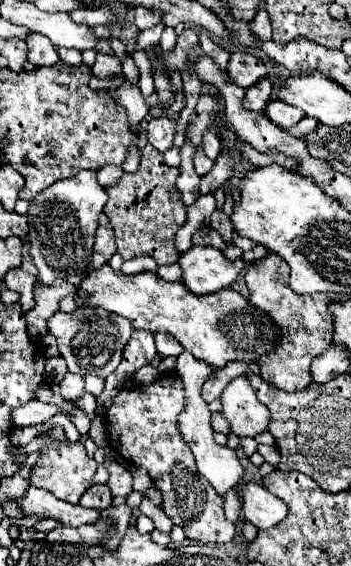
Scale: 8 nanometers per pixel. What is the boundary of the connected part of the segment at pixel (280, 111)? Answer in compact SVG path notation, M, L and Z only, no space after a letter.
M272 99L264 111L264 115L268 119L272 119L276 125L280 125L284 131L288 131L292 125L296 125L302 117L304 117L304 111L300 111L298 107L294 105L288 105L288 103L280 103L280 99Z

